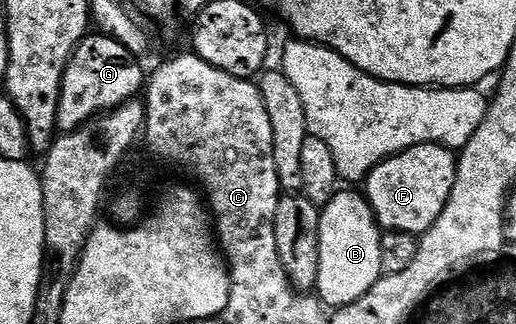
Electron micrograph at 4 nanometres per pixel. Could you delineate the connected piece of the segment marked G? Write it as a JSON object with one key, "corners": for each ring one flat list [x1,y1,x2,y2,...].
{"corners":[[100,33,86,35,73,50,71,61,63,73,57,114,58,132,79,129,90,119,138,98,146,86,147,71,137,63,140,63,138,56,132,55,119,41]]}

